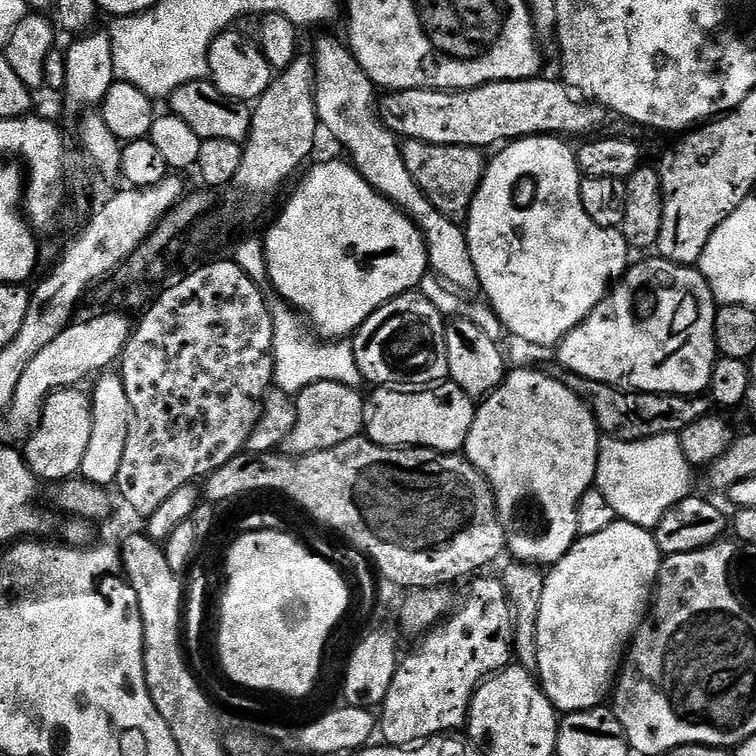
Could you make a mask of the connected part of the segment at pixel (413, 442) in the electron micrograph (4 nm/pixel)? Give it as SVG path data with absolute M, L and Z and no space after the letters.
M445 382L435 390L397 390L395 388L377 387L376 392L366 400L364 410L364 432L383 448L429 448L435 452L459 453L470 434L470 426L476 417L477 405L473 397L451 382Z

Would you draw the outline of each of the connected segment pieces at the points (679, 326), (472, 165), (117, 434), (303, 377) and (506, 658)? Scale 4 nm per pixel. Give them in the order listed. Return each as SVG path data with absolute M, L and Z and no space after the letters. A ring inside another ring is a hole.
M659 258L648 260L645 264L633 263L615 281L604 301L558 346L561 369L629 394L689 398L699 392L707 393L718 359L717 311L718 305L712 299L712 292L699 267L671 264L669 260Z
M404 140L400 149L410 178L414 178L418 190L430 198L433 206L453 218L467 217L484 177L485 153L470 146L434 146L421 140Z
M112 370L105 371L95 384L96 389L91 389L90 392L92 398L90 442L86 446L86 455L82 458L79 475L91 484L107 489L115 485L118 478L118 469L122 466L122 454L126 450L126 438L130 434L130 426L134 417L124 380L119 374Z
M283 302L271 305L274 326L272 356L276 359L275 387L281 392L299 394L303 388L318 382L336 382L359 389L362 377L358 362L348 342L321 342L310 334L305 321ZM305 328L305 329L304 329Z
M476 578L467 585L468 597L455 605L454 611L440 621L435 628L419 637L420 645L399 661L390 690L386 690L384 703L378 709L378 736L389 748L409 749L419 746L425 740L435 740L437 736L456 734L468 723L468 708L472 705L472 695L490 676L495 676L514 660L512 638L512 611L508 605L508 595L499 579L480 580Z

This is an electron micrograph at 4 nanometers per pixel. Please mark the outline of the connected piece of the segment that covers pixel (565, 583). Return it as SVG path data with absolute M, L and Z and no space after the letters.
M617 522L606 526L602 534L579 537L570 551L551 565L544 577L542 610L538 610L534 672L557 713L585 712L609 699L632 638L650 611L661 563L662 553L649 529Z

